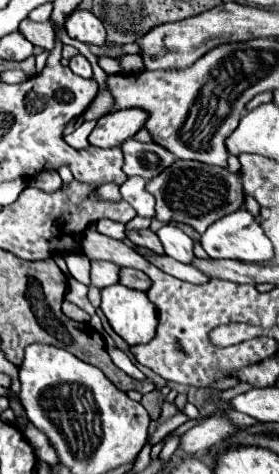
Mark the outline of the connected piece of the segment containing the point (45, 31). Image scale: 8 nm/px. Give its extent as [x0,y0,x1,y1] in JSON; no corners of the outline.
[19,18,55,49]

